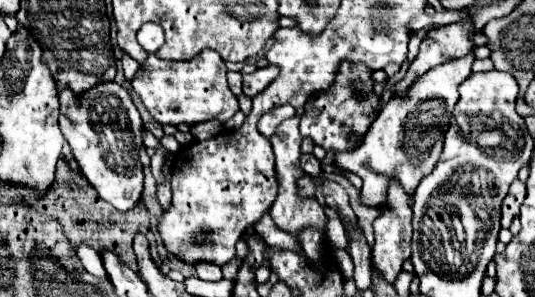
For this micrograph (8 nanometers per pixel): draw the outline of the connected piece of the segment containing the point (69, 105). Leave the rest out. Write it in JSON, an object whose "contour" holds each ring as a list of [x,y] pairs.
{"contour":[[[96,85],[86,93],[86,97],[82,97],[82,101],[78,101],[74,93],[62,91],[60,131],[72,147],[80,171],[104,201],[118,211],[130,211],[142,199],[144,175],[138,157],[138,149],[142,145],[142,119],[122,85]]]}

